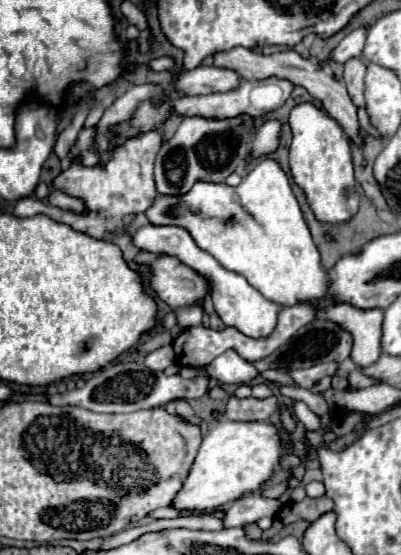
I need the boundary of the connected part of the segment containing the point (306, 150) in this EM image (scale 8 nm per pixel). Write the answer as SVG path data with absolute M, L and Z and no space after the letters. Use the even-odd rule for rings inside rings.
M303 102L291 110L289 126L293 134L291 150L289 150L289 166L293 180L307 194L307 202L315 214L323 222L345 222L357 212L359 194L355 192L355 174L353 174L353 158L351 144L341 128L341 124L331 118L323 108Z

